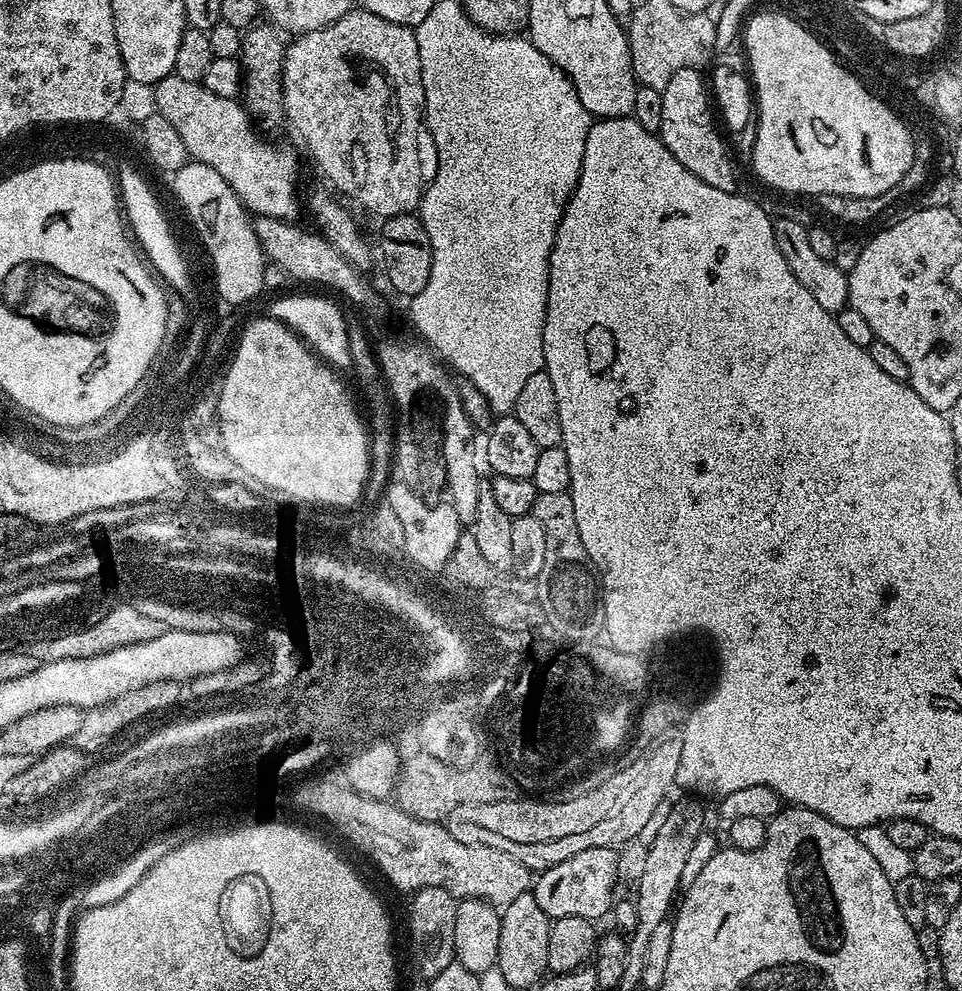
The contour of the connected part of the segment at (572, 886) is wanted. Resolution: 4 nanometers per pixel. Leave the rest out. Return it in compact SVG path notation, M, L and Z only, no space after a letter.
M615 847L591 848L582 850L578 854L569 855L562 862L553 864L551 868L543 869L535 877L534 895L536 901L547 916L552 920L558 918L586 918L587 920L599 921L599 916L604 916L608 912L608 907L612 904L612 891L616 888L616 875L620 872L620 856L616 853Z

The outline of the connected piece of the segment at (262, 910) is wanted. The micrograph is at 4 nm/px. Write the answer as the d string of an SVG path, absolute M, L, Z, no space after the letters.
M242 872L230 878L225 888L220 891L218 904L216 904L216 918L220 922L222 940L230 948L232 956L240 958L238 962L242 966L246 960L250 962L258 952L262 952L270 942L268 938L274 932L274 914L276 914L276 904L272 898L274 894L270 886L256 872Z

